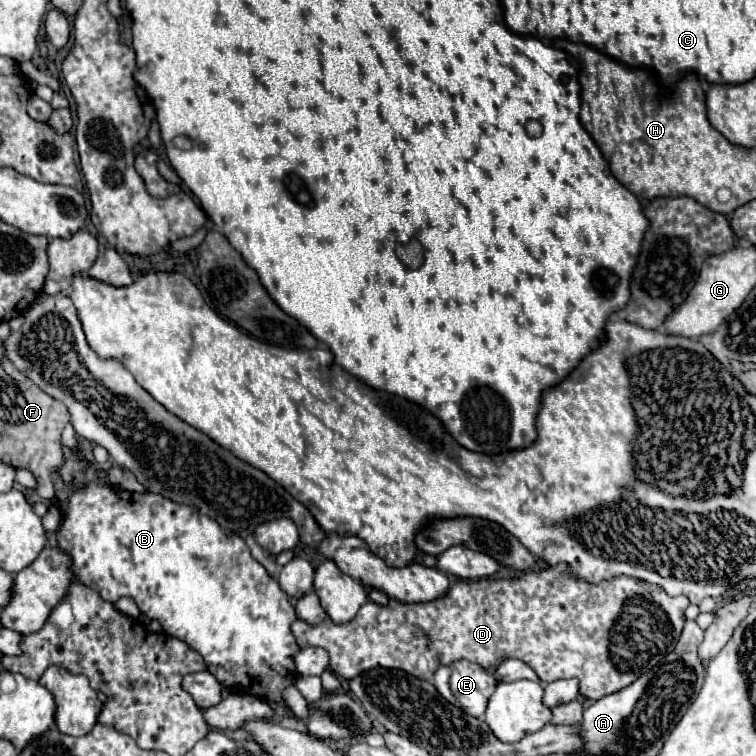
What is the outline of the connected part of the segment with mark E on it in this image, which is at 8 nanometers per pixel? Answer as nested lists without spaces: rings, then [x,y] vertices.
[[[467,660],[439,666],[433,684],[447,702],[475,718],[485,714],[489,696],[497,688],[497,680],[483,666]]]

